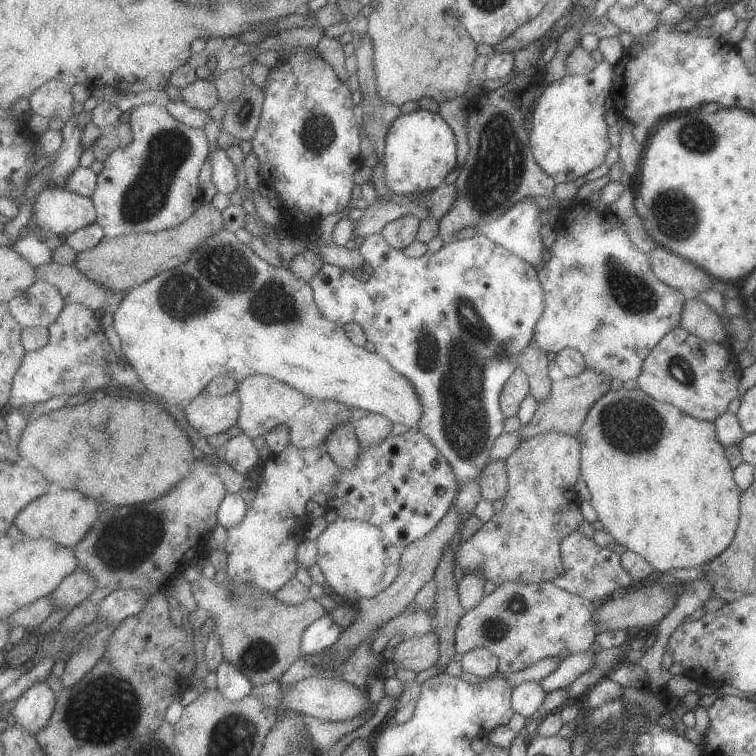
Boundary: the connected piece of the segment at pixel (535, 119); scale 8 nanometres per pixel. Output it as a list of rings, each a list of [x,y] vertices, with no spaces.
[[[608,61],[599,63],[587,75],[566,75],[561,79],[547,84],[535,101],[532,112],[531,132],[529,134],[531,151],[535,161],[542,167],[550,178],[556,183],[569,183],[578,180],[588,174],[594,168],[598,168],[610,150],[608,139],[608,124],[606,123],[606,98],[613,87],[613,67]]]

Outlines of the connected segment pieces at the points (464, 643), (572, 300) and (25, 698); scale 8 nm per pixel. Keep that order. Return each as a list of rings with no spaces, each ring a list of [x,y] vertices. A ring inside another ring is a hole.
[[[552,581],[541,583],[509,582],[496,587],[495,591],[485,597],[471,611],[465,611],[455,630],[455,649],[458,654],[474,649],[487,649],[499,658],[499,670],[502,674],[518,672],[531,666],[547,656],[558,656],[562,650],[583,653],[592,650],[597,628],[593,621],[594,604],[591,600],[561,589]]]
[[[588,201],[577,202],[573,206],[564,209],[562,217],[555,228],[557,237],[551,246],[551,258],[548,262],[544,262],[538,270],[539,279],[544,289],[545,311],[542,313],[542,316],[535,326],[534,338],[537,344],[545,353],[558,353],[566,347],[580,351],[584,355],[587,368],[595,370],[596,372],[601,372],[603,375],[607,376],[607,379],[612,380],[614,378],[614,380],[620,380],[620,382],[630,379],[637,380],[640,376],[641,368],[643,367],[646,356],[654,350],[654,347],[666,336],[667,332],[680,326],[679,322],[683,304],[686,299],[685,296],[682,294],[681,290],[673,288],[657,278],[651,267],[649,256],[630,240],[629,234],[625,229],[625,224],[614,213],[594,209],[590,207]]]
[[[47,682],[36,684],[19,698],[11,719],[38,736],[50,726],[58,701],[58,693],[54,692]]]

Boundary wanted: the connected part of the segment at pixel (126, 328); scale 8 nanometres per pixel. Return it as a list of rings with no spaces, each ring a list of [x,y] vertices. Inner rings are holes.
[[[228,228],[222,229],[216,235],[212,235],[198,250],[193,252],[186,264],[164,271],[160,276],[154,277],[146,284],[128,292],[127,297],[114,314],[114,326],[122,338],[122,350],[126,360],[135,366],[149,390],[154,396],[159,396],[162,400],[168,400],[171,404],[178,406],[189,404],[195,398],[198,398],[198,395],[206,392],[209,384],[220,375],[233,376],[239,384],[254,375],[270,375],[291,384],[299,391],[305,392],[309,397],[322,400],[337,400],[349,404],[352,408],[362,408],[370,413],[381,414],[389,418],[393,423],[404,424],[411,429],[416,429],[424,414],[424,406],[412,382],[402,376],[389,361],[381,357],[377,352],[370,352],[368,348],[356,344],[350,338],[345,325],[338,324],[327,317],[318,306],[316,291],[312,283],[299,277],[291,268],[270,264],[270,261],[264,260],[251,244],[242,243],[242,240],[236,236],[234,231]]]

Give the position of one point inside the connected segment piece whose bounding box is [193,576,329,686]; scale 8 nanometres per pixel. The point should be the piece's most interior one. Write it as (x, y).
(262, 635)

